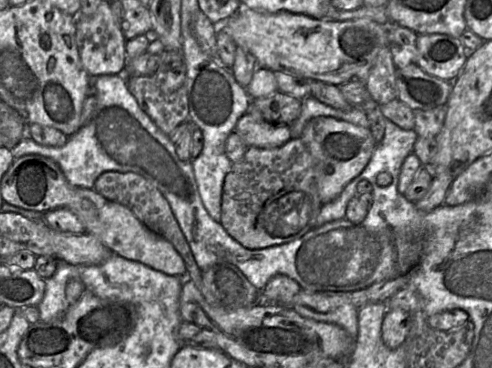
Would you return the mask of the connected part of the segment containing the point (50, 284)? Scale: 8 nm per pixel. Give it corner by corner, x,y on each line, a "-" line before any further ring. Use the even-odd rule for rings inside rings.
57,261
54,274
45,279
44,296
37,305
40,321
51,322
64,315
69,307
65,298
65,290
71,279
79,280
79,265

